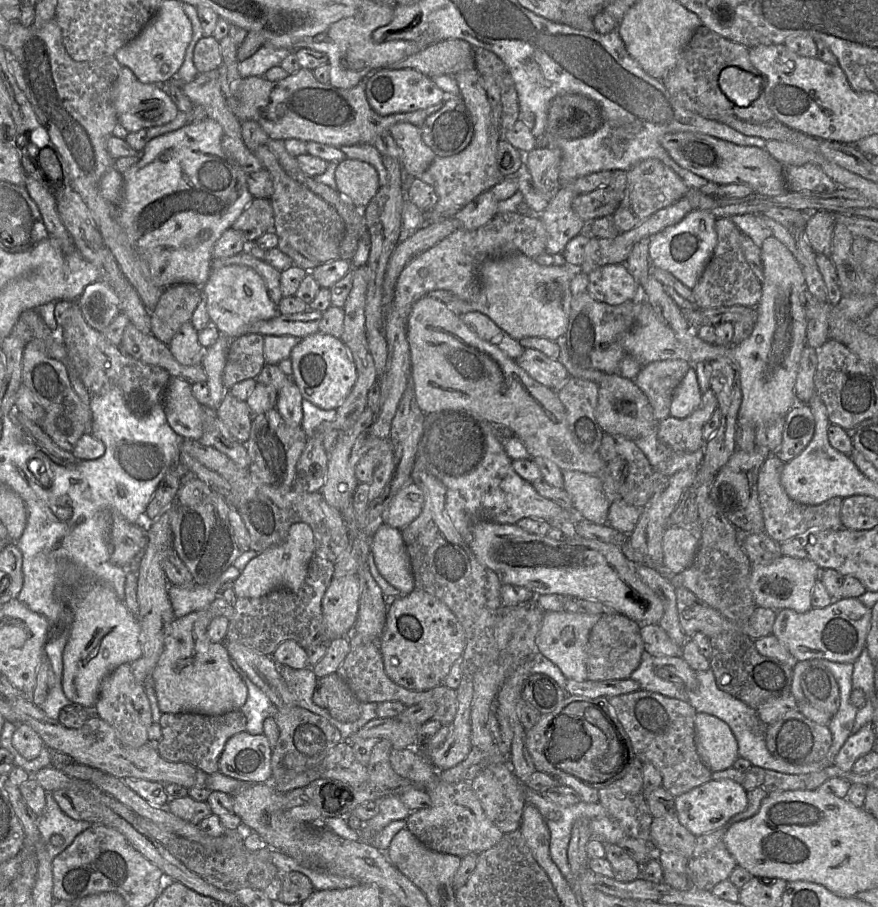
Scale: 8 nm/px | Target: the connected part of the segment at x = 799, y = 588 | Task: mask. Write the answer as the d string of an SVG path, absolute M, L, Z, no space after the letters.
M781 556L768 564L751 565L749 588L756 607L770 608L776 612L791 609L805 613L811 607L811 593L816 582L818 566L811 560Z

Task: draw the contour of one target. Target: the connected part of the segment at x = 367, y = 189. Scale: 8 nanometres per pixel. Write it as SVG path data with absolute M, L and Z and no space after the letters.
M345 158L335 170L336 190L353 206L363 209L380 189L376 169L367 162Z

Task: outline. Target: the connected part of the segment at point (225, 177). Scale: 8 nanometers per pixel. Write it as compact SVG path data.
M206 118L200 122L191 123L180 129L151 139L142 151L142 157L139 161L122 173L124 192L123 199L118 204L119 223L145 258L153 281L161 287L165 288L178 283L192 283L200 287L204 285L212 270L212 250L214 244L227 229L232 227L236 219L254 199L247 186L248 173L230 162L222 150L221 139L223 135L223 127L213 119Z

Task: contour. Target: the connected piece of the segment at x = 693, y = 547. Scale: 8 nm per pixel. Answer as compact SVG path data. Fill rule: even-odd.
M681 526L668 527L663 536L662 550L665 568L679 574L694 561L698 549L698 539Z

